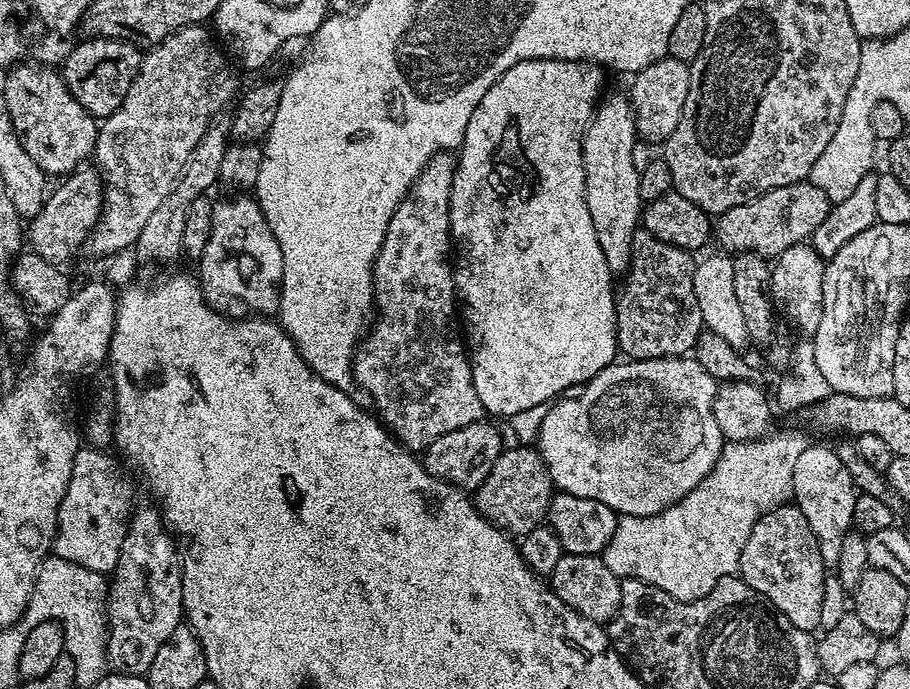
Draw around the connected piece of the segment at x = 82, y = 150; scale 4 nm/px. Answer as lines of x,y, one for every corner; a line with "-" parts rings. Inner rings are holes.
21,62
9,69
2,84
10,118
20,134
26,154
38,162
52,178
63,178
76,171
96,150
97,117
91,116
70,94
63,75
55,67

